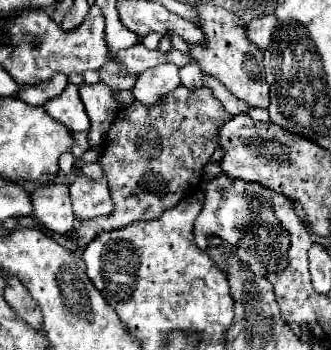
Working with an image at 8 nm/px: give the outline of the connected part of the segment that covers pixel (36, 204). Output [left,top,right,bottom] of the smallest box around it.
[31,182,75,234]

